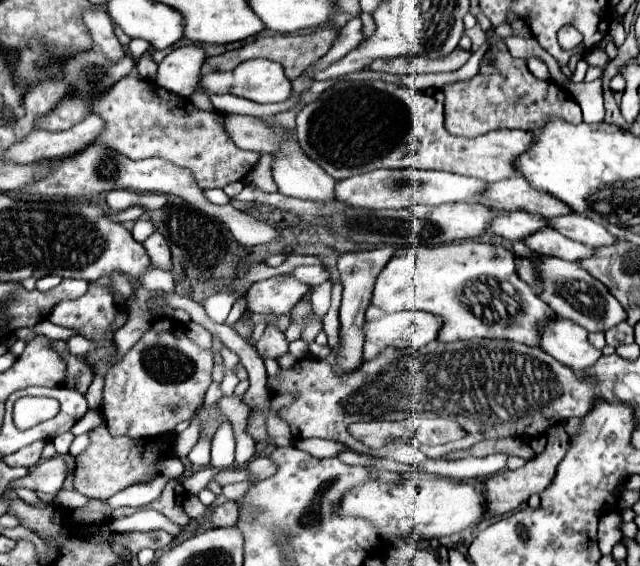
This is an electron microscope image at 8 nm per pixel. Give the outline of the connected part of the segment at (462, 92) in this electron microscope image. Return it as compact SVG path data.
M494 42L494 48L480 64L480 74L476 78L446 84L446 130L454 136L476 138L502 128L538 130L542 128L542 118L550 116L558 116L570 124L582 122L580 106L570 94L566 94L568 90L554 84L554 80L532 78L532 72L526 68L526 60L520 60L520 68L516 68L516 64L518 62L510 56L508 48L502 42Z

